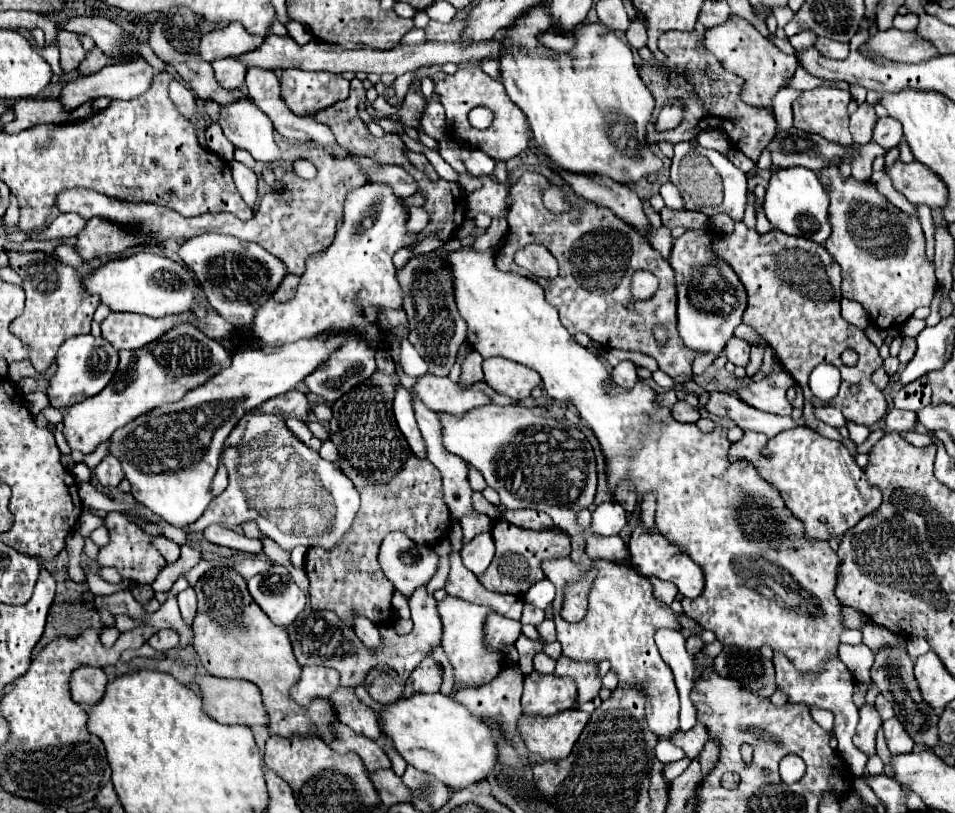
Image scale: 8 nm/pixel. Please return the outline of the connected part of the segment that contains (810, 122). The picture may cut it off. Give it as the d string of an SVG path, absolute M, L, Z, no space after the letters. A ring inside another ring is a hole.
M828 86L806 90L792 104L794 126L804 132L824 136L826 140L834 140L842 146L852 146L854 140L848 130L848 102L848 90Z

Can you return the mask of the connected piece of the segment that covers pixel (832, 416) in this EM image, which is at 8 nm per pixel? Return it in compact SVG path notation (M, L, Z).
M820 406L820 408L814 408L814 416L834 428L838 426L846 426L846 418L842 416L840 410L836 410L834 406Z

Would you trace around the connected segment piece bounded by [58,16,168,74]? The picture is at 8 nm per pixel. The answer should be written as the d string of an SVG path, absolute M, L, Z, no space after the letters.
M74 16L74 18L68 18L64 22L58 22L58 28L74 32L74 34L90 36L102 52L112 52L116 58L122 58L128 52L142 54L144 59L149 61L149 64L153 67L155 74L162 73L168 69L166 64L154 54L148 44L140 44L140 42L130 40L126 36L126 32L118 24L108 20L108 18Z

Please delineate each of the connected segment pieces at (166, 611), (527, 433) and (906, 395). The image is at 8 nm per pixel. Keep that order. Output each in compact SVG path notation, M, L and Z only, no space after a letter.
M168 592L168 600L166 604L160 606L160 610L156 614L146 614L146 624L154 626L154 628L170 628L176 630L180 636L180 644L182 646L190 646L192 644L192 628L182 620L178 604L176 604L176 596L172 596Z
M486 404L472 408L470 412L462 416L448 414L440 418L442 424L442 444L448 452L460 456L466 464L474 466L476 470L482 472L484 480L488 482L490 488L494 488L500 494L502 506L504 508L532 508L546 512L558 530L566 532L568 536L582 534L588 540L585 552L590 554L592 560L596 558L606 558L612 562L630 562L628 548L623 540L618 536L588 536L584 530L576 524L576 514L582 508L588 508L594 502L596 494L596 462L594 462L594 450L588 442L588 438L582 434L578 428L568 428L566 424L540 416L532 408L522 408L522 406L498 406L498 404Z
M926 376L906 384L896 396L894 396L894 408L902 408L902 410L912 410L916 412L918 408L924 408L926 404L930 404L930 384L926 380Z

